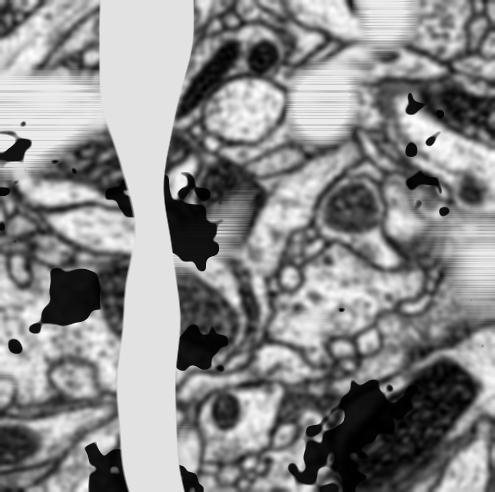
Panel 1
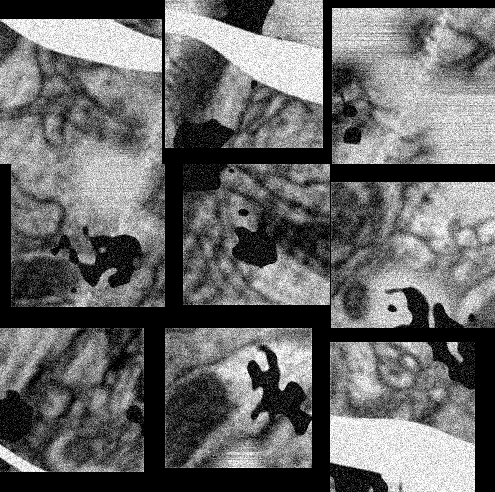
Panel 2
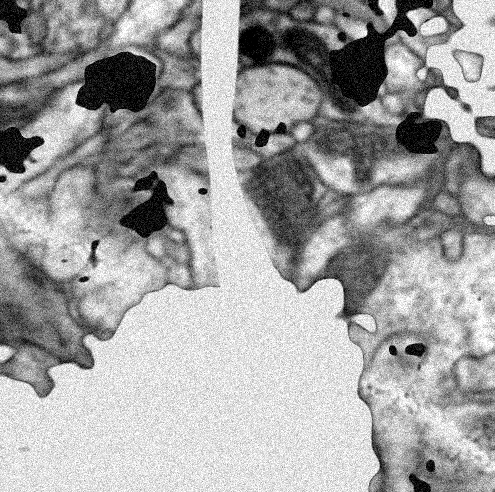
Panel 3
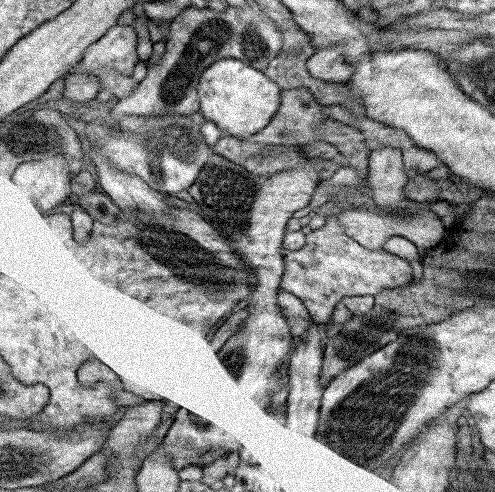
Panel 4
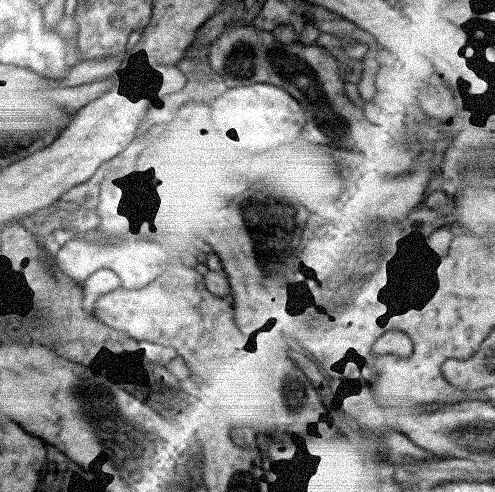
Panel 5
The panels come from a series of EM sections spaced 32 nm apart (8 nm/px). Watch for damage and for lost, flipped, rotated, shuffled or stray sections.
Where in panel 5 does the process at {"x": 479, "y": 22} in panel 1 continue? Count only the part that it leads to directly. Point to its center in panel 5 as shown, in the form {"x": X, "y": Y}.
{"x": 68, "y": 27}

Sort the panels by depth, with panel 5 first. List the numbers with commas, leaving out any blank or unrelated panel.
5, 4, 3, 2, 1

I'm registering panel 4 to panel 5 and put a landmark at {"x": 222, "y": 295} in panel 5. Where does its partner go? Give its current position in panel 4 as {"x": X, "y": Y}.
{"x": 291, "y": 248}

